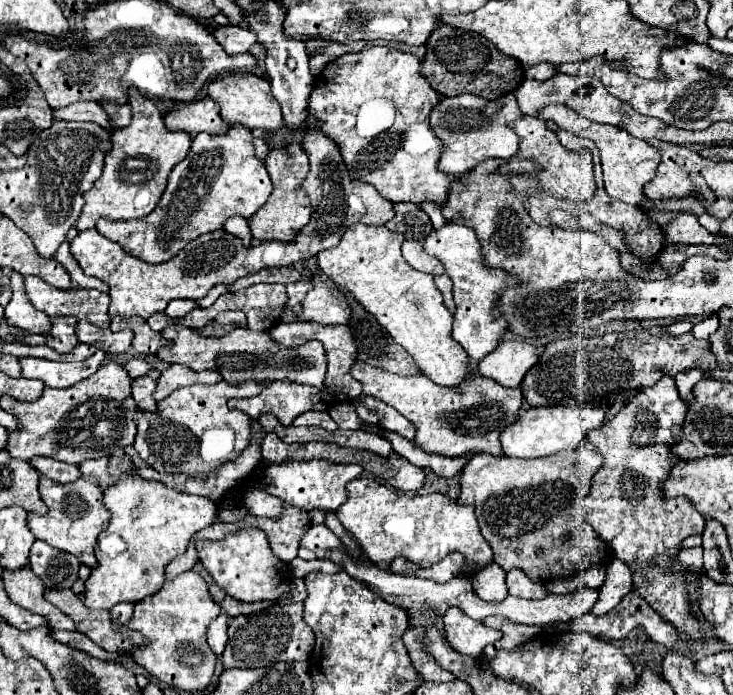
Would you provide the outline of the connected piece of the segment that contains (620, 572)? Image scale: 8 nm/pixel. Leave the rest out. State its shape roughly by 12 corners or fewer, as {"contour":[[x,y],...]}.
{"contour":[[618,559],[606,567],[606,583],[594,615],[606,615],[630,591],[630,569]]}

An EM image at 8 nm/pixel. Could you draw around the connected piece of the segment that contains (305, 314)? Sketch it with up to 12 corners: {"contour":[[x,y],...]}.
{"contour":[[312,289],[300,315],[284,307],[282,321],[350,323],[338,289]]}

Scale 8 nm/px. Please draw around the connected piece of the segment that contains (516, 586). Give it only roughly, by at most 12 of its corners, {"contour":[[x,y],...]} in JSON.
{"contour":[[520,569],[506,573],[510,595],[540,599],[544,585],[530,581]]}

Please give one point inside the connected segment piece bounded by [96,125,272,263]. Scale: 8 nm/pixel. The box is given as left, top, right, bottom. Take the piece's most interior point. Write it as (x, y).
(221, 177)

